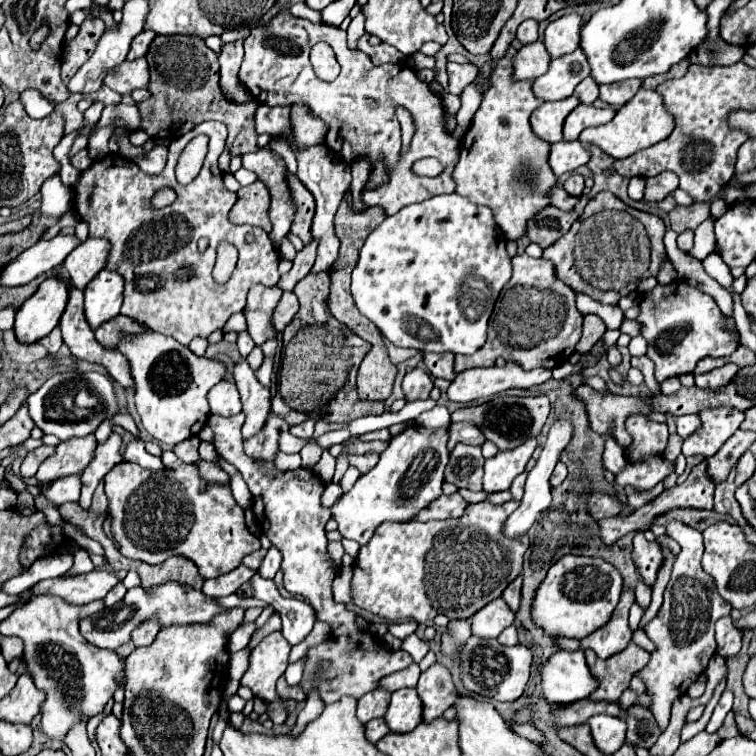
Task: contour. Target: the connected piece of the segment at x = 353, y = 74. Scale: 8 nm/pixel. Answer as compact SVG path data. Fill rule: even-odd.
M281 9L271 21L251 29L251 35L245 39L245 59L239 69L239 77L253 97L271 107L289 107L297 103L307 105L311 113L317 115L329 127L325 145L345 163L351 165L359 157L369 157L373 171L379 157L385 161L389 181L387 185L379 185L375 189L363 187L361 201L365 205L381 205L387 215L395 215L395 211L411 203L419 203L429 197L455 191L451 173L459 159L459 143L447 129L447 113L441 97L435 95L429 89L429 83L421 81L417 71L409 65L373 65L369 55L359 49L349 49L347 35L341 27L317 25L301 17L293 17L289 9ZM319 41L327 41L333 47L341 65L339 77L331 83L321 81L309 63L309 51ZM365 99L375 99L379 107L369 107ZM395 105L403 105L413 115L417 127L411 149L403 159L399 159L401 127L393 113ZM423 157L439 159L445 167L443 173L437 177L417 177L411 171L411 165Z

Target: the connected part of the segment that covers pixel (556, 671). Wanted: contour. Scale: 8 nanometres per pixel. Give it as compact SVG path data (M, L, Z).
M559 649L555 655L551 655L541 665L541 689L543 689L545 699L553 705L569 705L573 701L587 699L597 689L597 681L593 679L593 675L585 663L583 651Z

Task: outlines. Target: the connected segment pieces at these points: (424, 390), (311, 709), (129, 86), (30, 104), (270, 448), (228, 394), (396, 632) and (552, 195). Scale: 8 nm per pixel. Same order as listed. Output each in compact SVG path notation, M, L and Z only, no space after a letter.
M415 367L403 377L403 391L405 391L405 401L417 401L417 399L427 399L433 389L433 379L427 371Z
M309 691L309 693L307 693L307 699L305 699L305 707L303 707L303 711L299 713L299 717L297 717L297 725L293 727L291 733L299 733L299 731L303 731L303 727L305 727L309 721L313 721L323 709L325 709L325 703L321 701L319 693L317 693L317 691Z
M147 59L123 61L105 77L105 85L117 91L119 95L131 95L133 89L147 89L147 81L149 81Z
M25 89L25 91L21 93L21 101L23 101L25 111L27 111L27 115L29 115L31 119L43 119L43 117L47 117L47 115L53 111L53 107L55 107L55 103L47 101L45 97L41 97L39 91L35 91L35 89Z
M271 413L265 427L255 437L243 441L245 455L259 459L259 461L273 461L275 455L279 453L279 445L277 445L279 435L287 429L289 429L289 425Z
M219 381L207 395L207 401L211 405L211 413L231 417L241 411L241 397L235 389L235 383L231 381Z
M391 623L389 631L398 639L405 639L410 634L414 633L418 627L418 623Z
M553 187L553 189L549 191L549 201L551 201L551 205L555 205L555 207L559 207L559 209L569 211L569 209L575 207L577 197L571 197L563 187Z

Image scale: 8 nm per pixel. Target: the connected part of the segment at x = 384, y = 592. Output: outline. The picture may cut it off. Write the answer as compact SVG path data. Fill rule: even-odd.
M489 501L467 505L463 517L451 521L409 521L391 523L385 521L377 527L375 535L367 545L363 545L355 557L353 565L353 601L355 605L387 619L411 617L419 623L433 621L435 615L443 613L449 619L467 619L493 599L501 597L503 589L521 573L523 553L529 547L527 535L509 539L503 535L503 521L519 507L519 501L507 501L503 505L493 505Z

